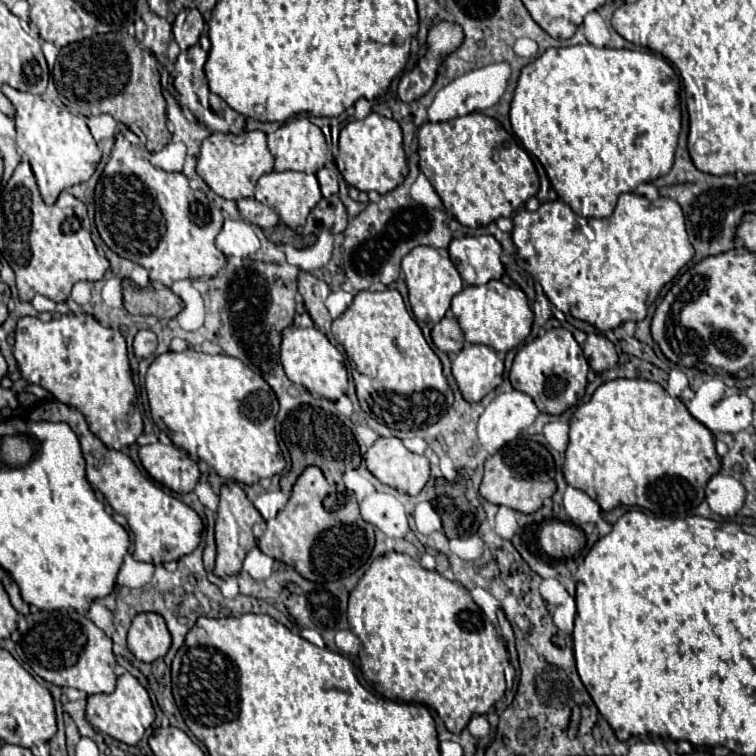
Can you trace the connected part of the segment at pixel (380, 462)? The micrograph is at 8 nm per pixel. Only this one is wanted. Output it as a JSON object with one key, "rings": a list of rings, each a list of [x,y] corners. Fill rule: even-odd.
{"rings":[[[379,438],[367,450],[365,462],[379,482],[405,494],[419,494],[429,480],[429,460],[409,452],[399,438]]]}

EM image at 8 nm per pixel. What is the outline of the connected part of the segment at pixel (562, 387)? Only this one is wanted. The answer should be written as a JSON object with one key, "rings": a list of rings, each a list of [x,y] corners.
{"rings":[[[553,328],[533,342],[527,342],[517,352],[509,372],[509,380],[515,390],[525,392],[533,398],[539,412],[563,414],[583,398],[587,386],[587,370],[589,364],[573,334],[565,328]]]}

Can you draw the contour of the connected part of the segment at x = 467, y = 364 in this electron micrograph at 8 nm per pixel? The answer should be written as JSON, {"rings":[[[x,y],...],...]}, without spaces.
{"rings":[[[467,342],[453,360],[453,376],[467,402],[481,402],[481,398],[485,394],[489,394],[503,382],[503,360],[497,356],[497,352],[493,348]]]}

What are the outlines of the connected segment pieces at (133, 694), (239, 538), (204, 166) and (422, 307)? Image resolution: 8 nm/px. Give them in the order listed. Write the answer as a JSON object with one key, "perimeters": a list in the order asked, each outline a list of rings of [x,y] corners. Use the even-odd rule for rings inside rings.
{"perimeters":[[[[125,672],[123,676],[117,678],[117,688],[111,694],[93,694],[87,698],[87,720],[91,722],[93,728],[113,736],[119,742],[133,746],[143,738],[145,730],[153,724],[155,710],[153,710],[147,690],[141,686],[141,682],[135,676],[131,676],[129,672]]],[[[227,480],[221,486],[219,494],[219,508],[217,508],[217,520],[215,520],[215,542],[217,542],[217,560],[215,560],[215,576],[227,578],[235,576],[241,570],[241,562],[247,556],[247,552],[255,546],[253,526],[261,520],[261,514],[253,508],[253,504],[247,500],[245,492],[237,486],[237,482]]],[[[251,130],[239,136],[211,134],[201,144],[201,154],[197,158],[195,170],[207,182],[207,186],[225,200],[253,198],[257,180],[273,170],[273,156],[267,148],[267,138],[261,130]]],[[[417,246],[413,248],[401,262],[401,270],[405,274],[405,282],[409,288],[409,304],[417,320],[427,324],[437,324],[445,312],[449,310],[451,298],[463,290],[463,280],[453,266],[451,258],[445,252],[439,252],[431,246]]]]}

